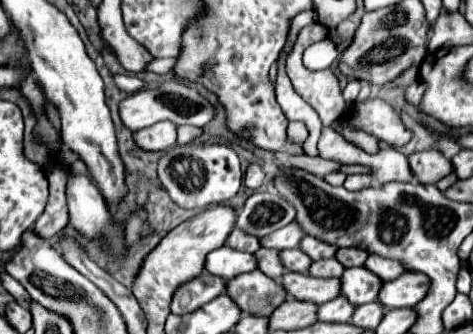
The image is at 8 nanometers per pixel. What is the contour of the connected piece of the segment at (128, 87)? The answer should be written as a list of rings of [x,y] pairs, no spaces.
[[[115,75],[115,83],[119,89],[123,91],[139,91],[143,87],[143,83],[137,77],[127,77],[127,75]]]

